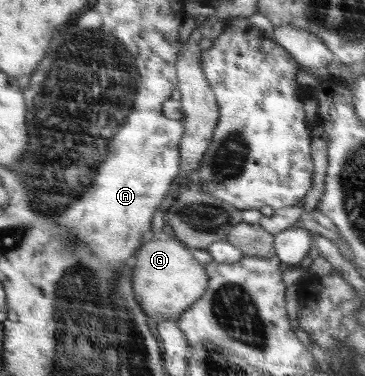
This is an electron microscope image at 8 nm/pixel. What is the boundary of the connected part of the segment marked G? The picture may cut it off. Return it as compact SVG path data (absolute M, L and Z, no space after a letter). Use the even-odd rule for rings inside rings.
M170 236L152 237L140 246L135 254L131 272L134 297L143 311L156 322L177 320L185 309L197 302L209 283L205 265L200 264L185 243Z

